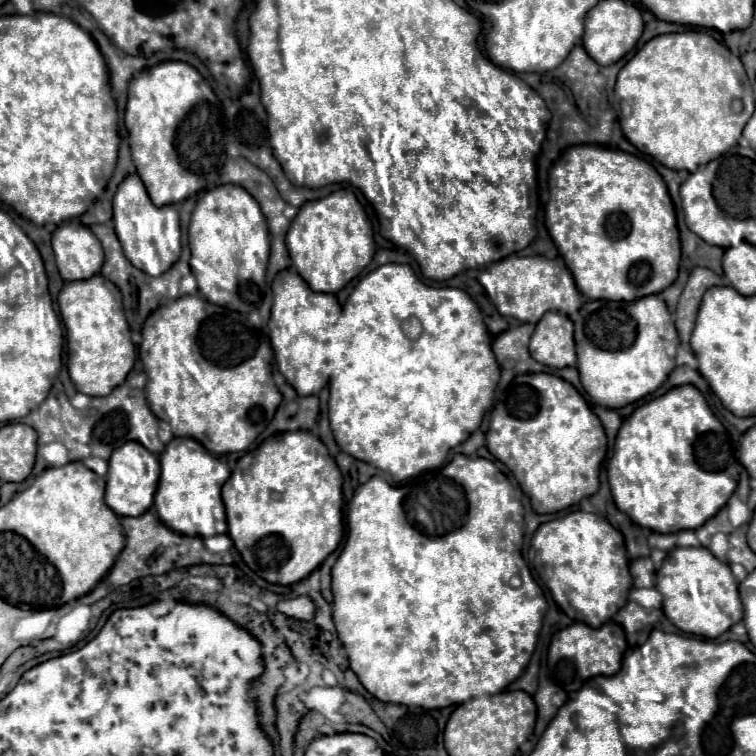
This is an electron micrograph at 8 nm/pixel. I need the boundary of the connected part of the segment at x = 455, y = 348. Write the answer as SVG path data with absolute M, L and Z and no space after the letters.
M407 264L379 266L375 272L363 276L355 286L353 294L347 298L345 303L339 303L339 306L341 306L341 318L337 320L337 324L325 328L317 338L317 342L325 342L325 364L321 370L327 370L330 374L330 366L333 368L333 374L329 380L329 390L331 390L329 420L331 420L331 430L333 430L337 446L343 452L351 454L353 458L373 464L379 470L391 474L391 478L395 482L403 482L425 470L441 468L447 458L447 452L451 448L455 448L457 444L465 442L471 436L471 432L475 432L479 428L485 410L493 405L493 392L499 382L499 364L491 350L493 338L483 322L483 314L481 314L479 306L471 300L471 296L467 292L463 292L459 288L431 288L431 286L423 284L415 276L413 268Z

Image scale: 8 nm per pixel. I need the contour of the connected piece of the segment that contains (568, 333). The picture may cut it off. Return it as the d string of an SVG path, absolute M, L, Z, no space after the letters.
M547 312L539 320L531 344L531 356L549 368L567 368L577 362L573 342L573 322L559 312Z

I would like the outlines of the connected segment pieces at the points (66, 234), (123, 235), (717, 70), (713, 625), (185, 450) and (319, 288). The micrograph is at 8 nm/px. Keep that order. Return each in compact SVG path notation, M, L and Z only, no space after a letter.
M79 220L65 222L53 232L51 246L63 280L85 280L103 266L101 242Z
M137 174L127 176L113 198L113 224L115 234L123 246L127 260L147 272L149 276L161 276L167 272L181 256L181 230L179 230L179 214L175 206L157 208L151 204L147 190Z
M703 32L661 34L649 40L621 68L615 84L619 99L618 118L627 140L643 154L655 158L671 170L695 172L697 166L719 158L741 138L745 122L753 116L755 94L737 56Z
M703 546L671 550L663 560L663 566L657 570L655 588L663 594L665 616L683 632L717 638L743 618L737 580L731 574L729 564L711 556L711 552Z
M173 438L159 456L159 462L161 478L155 494L155 510L163 524L185 536L226 533L227 520L221 502L221 486L231 474L227 463L209 454L203 444L193 438Z
M337 190L321 200L305 202L287 232L287 250L293 268L313 292L337 294L373 258L373 230L369 218L351 190Z

